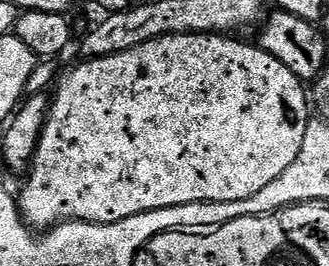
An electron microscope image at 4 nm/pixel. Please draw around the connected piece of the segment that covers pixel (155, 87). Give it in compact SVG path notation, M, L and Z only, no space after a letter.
M174 33L170 37L157 37L148 43L144 43L140 47L132 47L132 51L124 51L120 55L112 55L111 57L95 57L93 59L83 60L83 65L78 65L66 78L57 86L58 94L53 94L50 103L50 113L46 116L46 126L42 132L42 138L38 144L38 150L34 156L33 162L28 170L28 178L30 182L22 189L22 194L17 194L16 200L22 218L27 225L38 231L53 229L55 225L61 225L64 221L90 221L94 225L111 225L117 221L128 219L132 215L140 215L141 213L151 213L157 209L167 209L168 207L180 207L188 203L196 203L197 201L239 201L240 199L248 199L252 195L256 195L256 191L268 187L268 183L272 183L272 179L284 175L284 171L288 171L288 167L292 167L292 162L296 159L296 155L300 155L300 151L304 147L304 135L308 131L312 120L312 101L308 96L307 86L292 71L288 71L288 67L284 67L284 63L280 63L280 59L276 59L272 55L268 55L257 44L245 45L245 40L235 39L230 35L211 35L209 33Z

